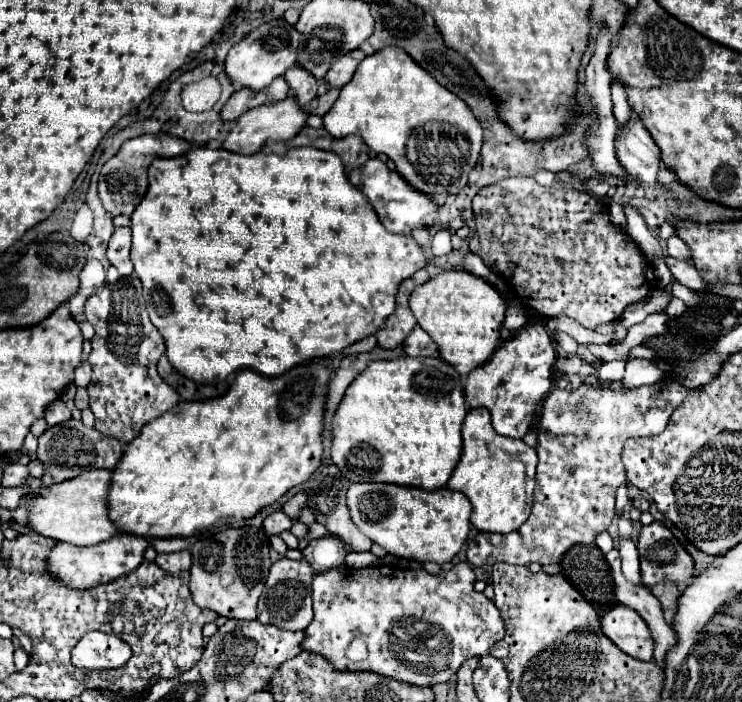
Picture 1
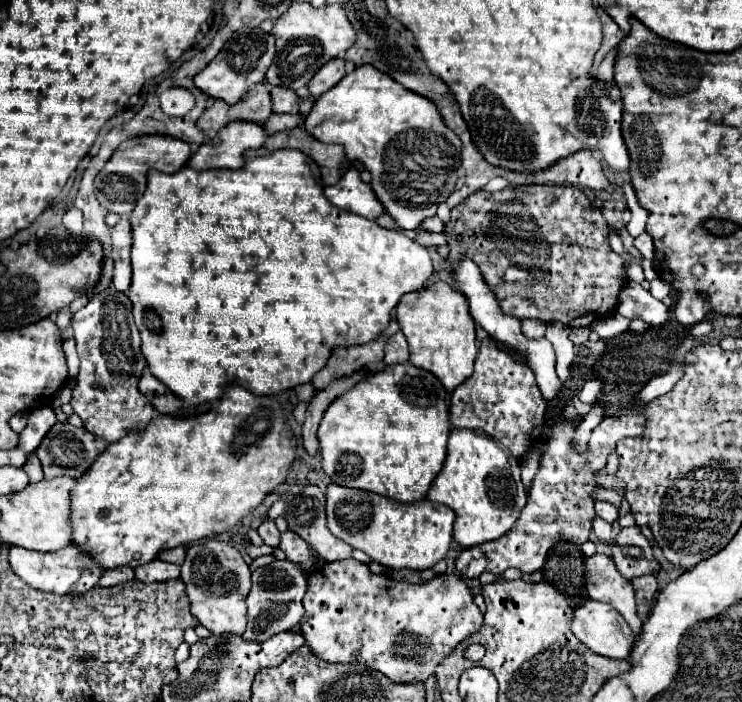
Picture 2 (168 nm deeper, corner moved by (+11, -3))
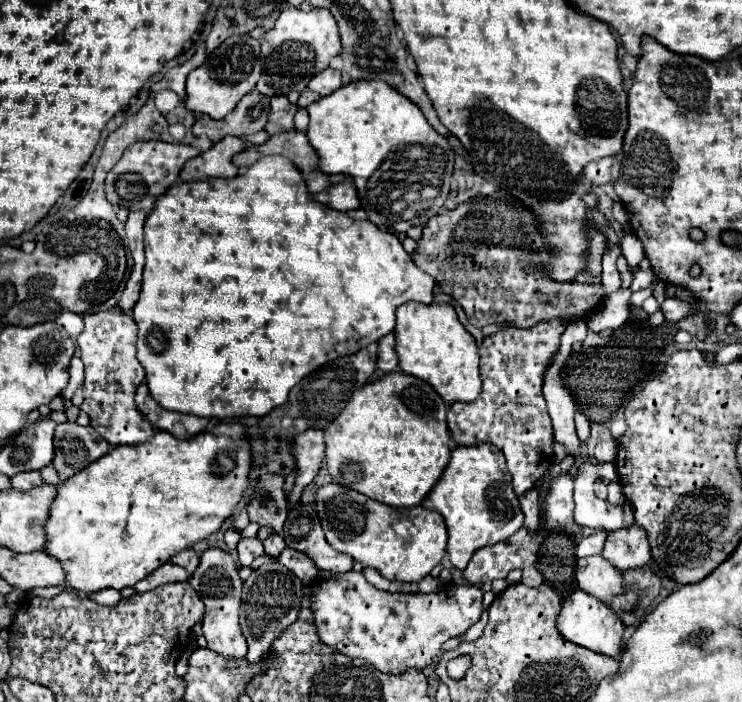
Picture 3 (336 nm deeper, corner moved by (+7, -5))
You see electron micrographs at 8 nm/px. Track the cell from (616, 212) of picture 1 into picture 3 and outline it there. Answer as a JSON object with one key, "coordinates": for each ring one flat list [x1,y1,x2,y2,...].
{"coordinates":[[619,289,607,296,603,308,593,314,593,318,587,322,587,326,593,332,601,332,605,328,619,328,628,321,629,311,627,308,632,291,630,289]]}

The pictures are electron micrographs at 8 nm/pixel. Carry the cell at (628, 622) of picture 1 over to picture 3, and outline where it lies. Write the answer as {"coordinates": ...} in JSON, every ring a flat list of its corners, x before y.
{"coordinates":[[579,588,573,590,573,596,563,598,563,604,557,616,557,630,565,640,577,646,583,646,587,650,593,650,597,654,605,654,611,658,617,658,621,654,621,640,623,640,625,626,613,612,609,612,609,608,601,600,585,594]]}

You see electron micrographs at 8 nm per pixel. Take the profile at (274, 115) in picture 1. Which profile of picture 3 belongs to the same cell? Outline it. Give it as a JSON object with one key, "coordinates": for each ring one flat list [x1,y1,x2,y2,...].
{"coordinates":[[227,136,215,142,207,152,201,152,193,160,185,162,179,172,181,182,203,180,203,178,233,178,237,176,237,168,231,158,245,150,245,142,235,136]]}

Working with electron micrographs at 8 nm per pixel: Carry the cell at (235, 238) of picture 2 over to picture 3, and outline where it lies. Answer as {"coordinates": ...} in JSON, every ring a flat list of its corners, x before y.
{"coordinates":[[263,156,251,168,231,180,213,178,205,182,177,182,161,198,157,198,155,208,145,220,145,258,147,264,143,268,143,288,133,308,133,320,139,328,137,360,145,368,149,394,161,408,219,420,269,414,287,400,289,390,303,376,321,364,359,352,361,348,377,342,381,336,393,332,395,310,401,304,411,300,431,304,435,288,435,280,413,264,411,254,403,250,401,242,391,232,379,230,369,220,353,220,345,212,337,212,315,202,301,178,301,172,285,156]]}

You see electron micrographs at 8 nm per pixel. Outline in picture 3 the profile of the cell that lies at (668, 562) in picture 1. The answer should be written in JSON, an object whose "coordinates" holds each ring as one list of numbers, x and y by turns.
{"coordinates":[[631,524,609,532,603,546,603,558,609,560,619,570,639,568,649,564,651,552,645,530,641,530,641,526,637,524]]}

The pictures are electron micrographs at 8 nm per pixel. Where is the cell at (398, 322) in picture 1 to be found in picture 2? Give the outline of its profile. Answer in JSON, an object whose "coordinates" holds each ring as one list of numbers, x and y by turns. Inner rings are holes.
{"coordinates":[[393,318,389,328,373,342,363,344,363,346,353,346,353,348,337,348,333,352,333,356,329,358,329,362,325,364,325,368,321,372,315,374,315,378,311,380,315,390,323,390,325,386,331,384,331,380,341,378,341,376,349,376,361,368,367,368,371,364,377,364,383,360,383,348,387,338,397,332,397,320],[367,364,367,366,363,366]]}

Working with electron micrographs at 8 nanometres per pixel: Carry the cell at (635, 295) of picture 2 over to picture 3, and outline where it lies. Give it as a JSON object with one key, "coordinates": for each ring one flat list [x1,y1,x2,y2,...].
{"coordinates":[[667,298,661,306,663,314,665,314,665,320,667,322,679,322,683,318,687,318,693,310,691,304,685,304,683,300,677,300,677,298]]}

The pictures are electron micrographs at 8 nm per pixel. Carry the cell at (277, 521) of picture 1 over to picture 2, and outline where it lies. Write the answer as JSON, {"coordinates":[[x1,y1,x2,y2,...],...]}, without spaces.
{"coordinates":[[271,518,263,520,263,524,257,528,257,532,259,532,259,536,263,538,265,544,275,546,275,548,279,546,279,530,275,526,275,520,271,520]]}

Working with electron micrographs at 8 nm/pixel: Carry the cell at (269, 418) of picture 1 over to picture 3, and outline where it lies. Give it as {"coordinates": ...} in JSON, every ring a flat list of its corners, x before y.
{"coordinates":[[239,422,233,424,219,424,215,426,211,432,203,432,197,434,195,438,183,442,175,436,171,436,169,432,155,432,155,436,145,442,145,444,137,444,137,446,117,446,113,448,109,454,105,454,101,460,95,460,93,464,89,464,89,468,85,468,83,472,77,472,77,476,71,476,69,480,61,482,57,486,57,496,53,500,53,508,49,510,47,522,45,522,45,552,49,556,53,556,55,560,61,562,63,572,65,572,65,584,69,584,69,588,77,590,79,594,93,594,105,588,115,588,115,590,123,590,127,586,135,586,139,580,143,580,145,576,149,576,153,570,157,570,161,564,169,562,169,558,185,548,191,548,195,542,207,538,209,534,217,532,221,528,221,524,233,514,233,510,237,508,237,504,241,502,241,496,245,494,245,490,249,488,249,474,251,470,251,450,249,450,249,440,245,436,245,426,241,426]]}

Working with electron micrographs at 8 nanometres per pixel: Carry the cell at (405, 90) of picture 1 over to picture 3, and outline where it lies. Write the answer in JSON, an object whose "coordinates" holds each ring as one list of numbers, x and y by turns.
{"coordinates":[[359,80,309,104,307,112,311,118,307,138,319,156,321,172,353,176,361,208,373,224,379,228,393,228,395,232,407,232,411,226,423,226,431,216,439,214,449,196,455,154,447,138,431,128,423,112,409,98,383,80]]}

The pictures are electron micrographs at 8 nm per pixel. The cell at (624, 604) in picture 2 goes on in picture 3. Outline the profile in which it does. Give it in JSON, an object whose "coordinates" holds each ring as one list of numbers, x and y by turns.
{"coordinates":[[587,556,577,560,575,568,577,586,599,600,611,600,623,592,621,572,603,556]]}

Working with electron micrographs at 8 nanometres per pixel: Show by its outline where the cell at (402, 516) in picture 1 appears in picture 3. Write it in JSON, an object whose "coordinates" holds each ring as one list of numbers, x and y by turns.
{"coordinates":[[335,482,323,486,317,490,315,500,317,516,321,520,321,528,325,532,327,542,349,556,353,556,355,562,359,562,365,568,375,568,383,578,387,580,399,580,399,582,421,582,445,556,447,548,447,528,441,520,439,512,425,510,423,506,417,508,393,508,381,502,375,502,367,496,361,496,355,490,349,490,345,486,339,486]]}

